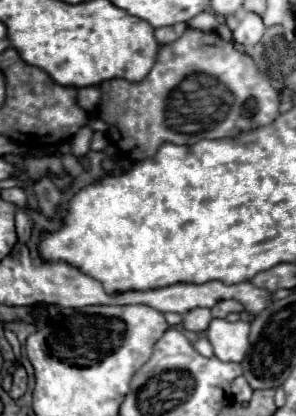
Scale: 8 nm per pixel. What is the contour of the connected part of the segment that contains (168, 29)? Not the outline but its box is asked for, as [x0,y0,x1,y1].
[154,24,188,44]

